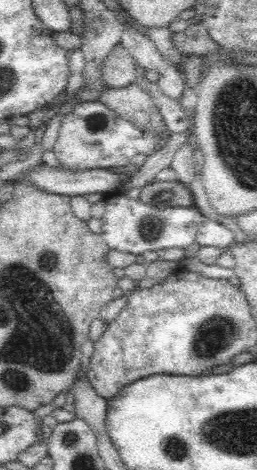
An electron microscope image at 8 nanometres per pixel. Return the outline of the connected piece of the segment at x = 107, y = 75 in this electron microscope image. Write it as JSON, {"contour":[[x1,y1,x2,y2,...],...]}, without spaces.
{"contour":[[118,42,108,58,104,60,102,81,114,89,122,89,122,87,132,84,136,80,134,63,135,61,121,45,121,42]]}

